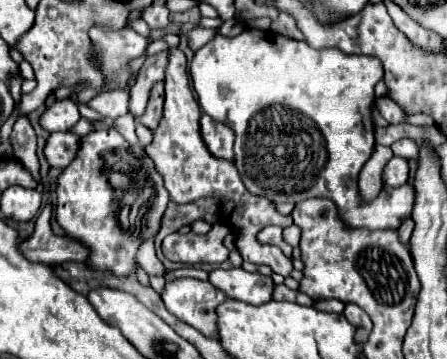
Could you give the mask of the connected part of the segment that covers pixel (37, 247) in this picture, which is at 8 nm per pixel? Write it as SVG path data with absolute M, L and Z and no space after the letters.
M51 195L47 199L45 209L41 211L37 223L35 223L35 231L31 237L27 237L19 249L23 251L23 255L27 255L27 259L31 261L39 261L39 263L49 263L49 265L57 265L57 263L65 263L65 261L87 261L89 257L89 249L67 235L55 235L49 227L49 219L51 219Z

